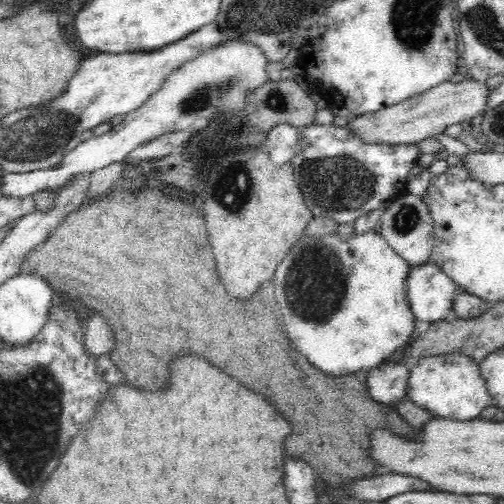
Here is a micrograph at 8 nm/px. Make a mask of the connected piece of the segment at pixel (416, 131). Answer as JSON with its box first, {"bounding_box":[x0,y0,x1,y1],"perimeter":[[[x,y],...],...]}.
{"bounding_box":[346,77,490,143],"perimeter":[[[469,77],[458,83],[446,81],[389,108],[353,116],[346,127],[350,129],[352,135],[356,135],[356,138],[360,137],[364,143],[417,143],[425,138],[439,135],[452,124],[465,125],[478,114],[485,113],[490,91],[486,81],[478,81]]]}

